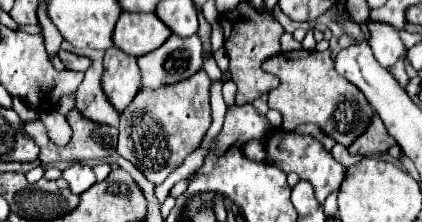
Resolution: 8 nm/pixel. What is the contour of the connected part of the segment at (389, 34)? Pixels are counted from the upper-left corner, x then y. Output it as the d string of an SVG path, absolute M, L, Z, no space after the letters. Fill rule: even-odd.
M368 20L368 32L370 32L370 48L374 52L374 58L380 62L380 66L384 68L390 68L396 64L396 60L400 56L404 56L406 48L398 36L398 32L388 26L386 22L374 22L374 20Z

